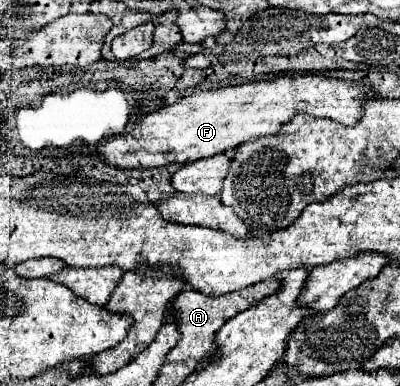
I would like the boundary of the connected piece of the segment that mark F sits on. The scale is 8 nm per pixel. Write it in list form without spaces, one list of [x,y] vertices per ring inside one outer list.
[[[281,76],[267,82],[249,82],[209,92],[195,92],[171,106],[163,106],[157,112],[143,116],[129,128],[131,132],[97,144],[97,156],[105,164],[119,170],[189,164],[221,154],[229,148],[237,148],[247,140],[275,134],[283,122],[291,120],[299,112],[353,126],[363,114],[363,96],[371,96],[369,86],[323,76]]]

